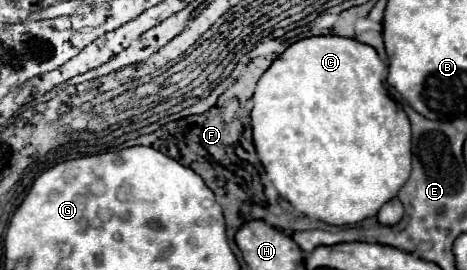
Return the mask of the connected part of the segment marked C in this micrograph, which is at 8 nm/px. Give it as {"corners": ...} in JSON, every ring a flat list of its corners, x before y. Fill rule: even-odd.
{"corners":[[314,36,314,38,304,38,294,42,292,46,288,46,274,62,272,66,262,74,262,78,258,80,256,92,252,96,252,132,254,132,254,146,260,158,263,172,260,175,262,182,274,182,276,190,280,192,280,196,284,200,288,200,298,212,306,214,308,218,316,218,334,226,344,226,344,224,356,224,364,218,376,216,376,212,380,210,382,204,386,204,388,200,396,198,396,194,400,192,400,188,406,184,406,180,410,178,410,120,406,116,406,112,398,106,396,110,396,102,390,96,386,84,386,66,380,60,380,56,376,54,376,50,368,44,362,44,358,40,352,38,342,38,342,36]]}

